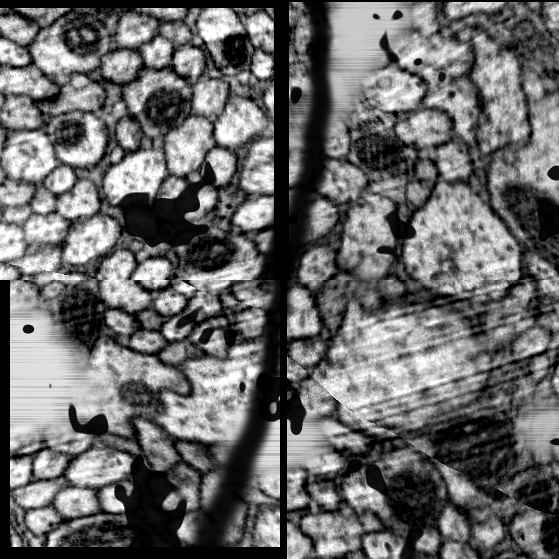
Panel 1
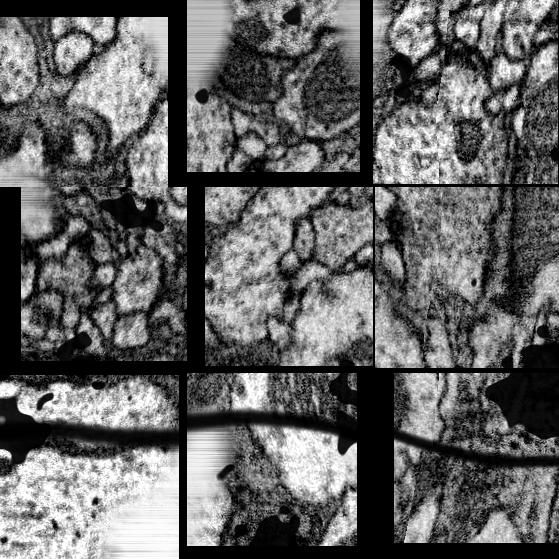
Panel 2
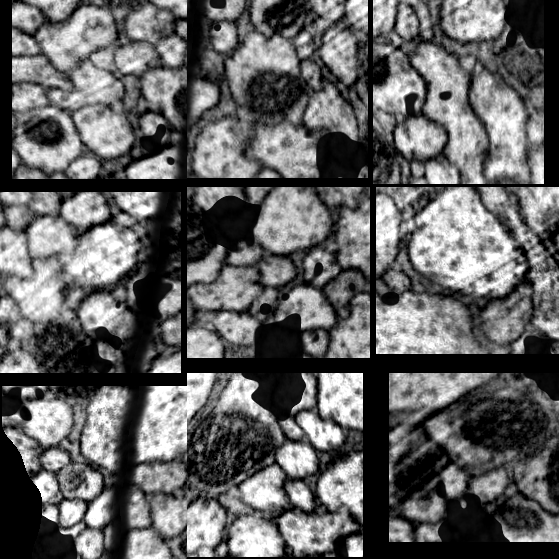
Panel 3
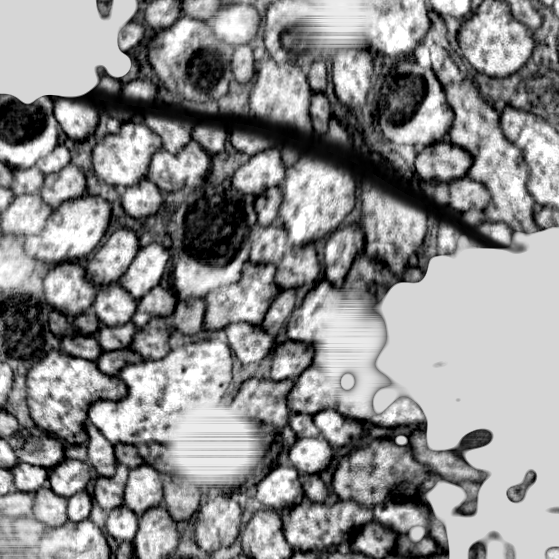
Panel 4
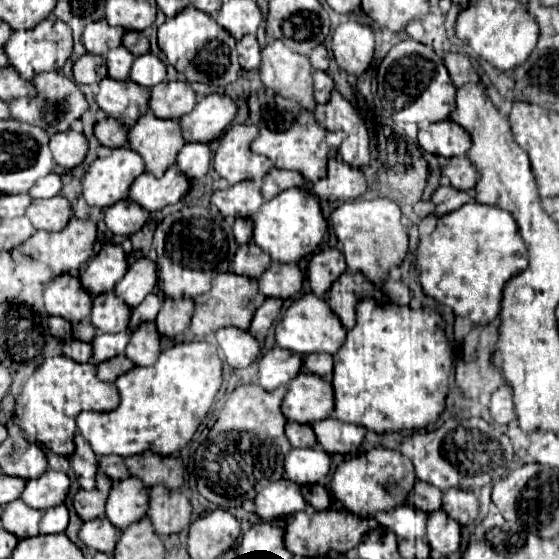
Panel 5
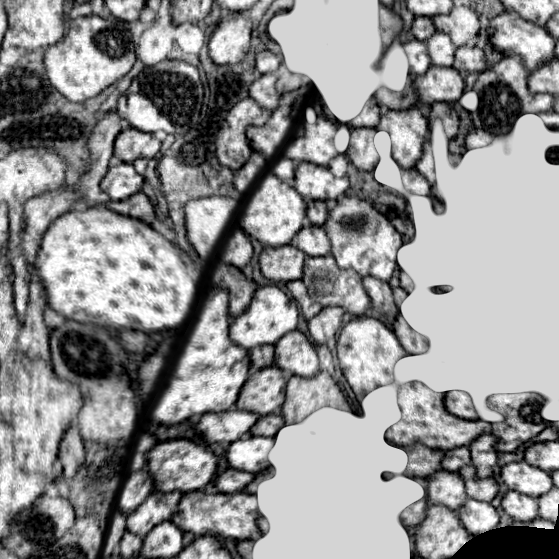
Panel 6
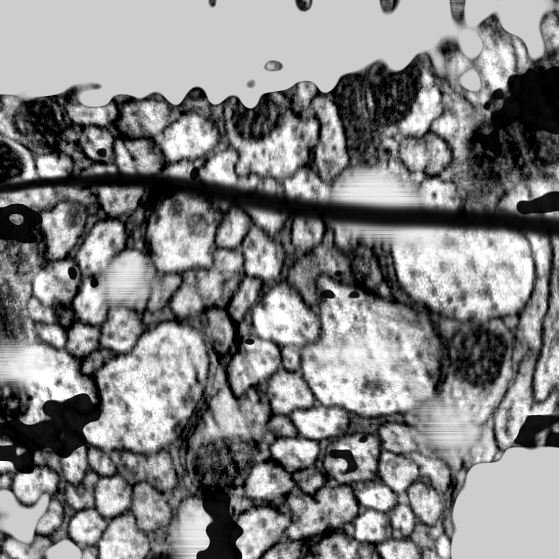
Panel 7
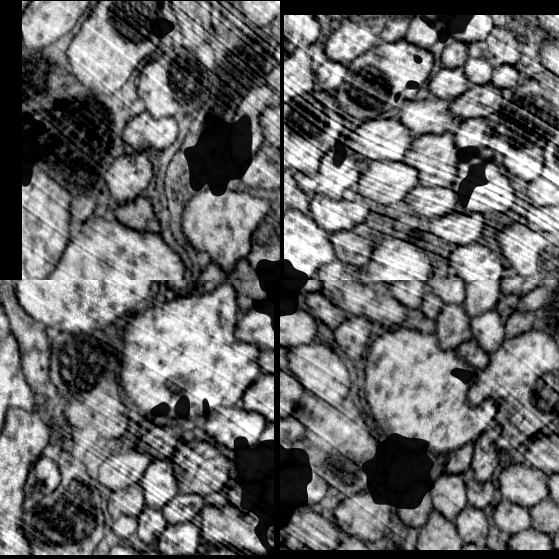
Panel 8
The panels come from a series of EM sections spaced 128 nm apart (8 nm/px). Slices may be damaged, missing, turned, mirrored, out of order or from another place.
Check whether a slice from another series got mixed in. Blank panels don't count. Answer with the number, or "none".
2

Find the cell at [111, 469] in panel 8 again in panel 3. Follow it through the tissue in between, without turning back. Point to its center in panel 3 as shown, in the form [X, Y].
[488, 487]

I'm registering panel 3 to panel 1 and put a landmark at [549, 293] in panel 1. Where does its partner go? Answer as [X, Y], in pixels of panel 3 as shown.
[554, 287]

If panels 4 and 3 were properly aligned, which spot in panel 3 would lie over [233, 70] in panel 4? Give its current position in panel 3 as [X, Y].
[210, 40]

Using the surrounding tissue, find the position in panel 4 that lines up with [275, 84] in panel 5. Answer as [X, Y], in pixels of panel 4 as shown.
[266, 103]

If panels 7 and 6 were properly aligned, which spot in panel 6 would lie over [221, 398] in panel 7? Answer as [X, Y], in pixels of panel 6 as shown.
[332, 389]

